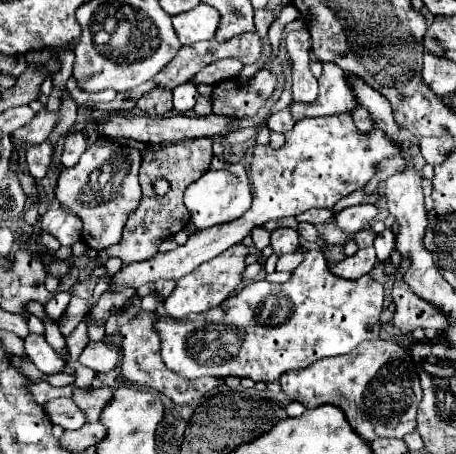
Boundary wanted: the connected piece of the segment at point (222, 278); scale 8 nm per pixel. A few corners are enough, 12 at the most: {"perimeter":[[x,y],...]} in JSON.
{"perimeter":[[238,243],[178,281],[164,303],[182,319],[206,313],[242,283]]}

